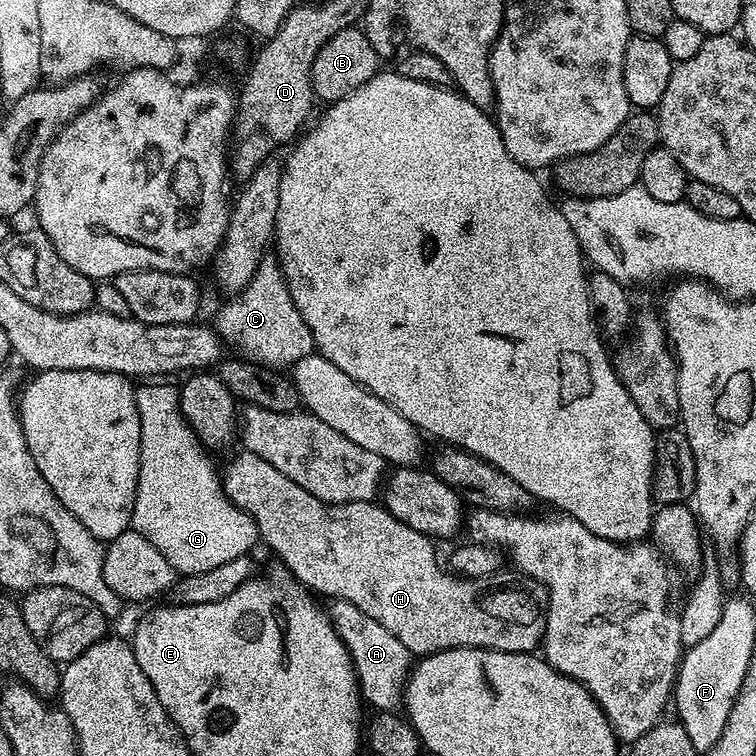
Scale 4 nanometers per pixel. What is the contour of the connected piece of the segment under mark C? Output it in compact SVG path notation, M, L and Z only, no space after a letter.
M271 259L261 260L247 286L217 310L214 331L225 345L233 344L240 351L237 353L271 368L288 370L297 361L313 355L316 343L310 326L306 326L298 306L294 306L294 298L290 298L284 271Z

